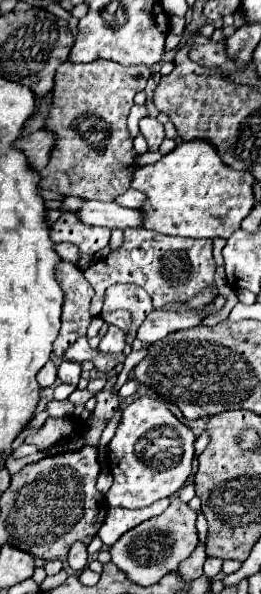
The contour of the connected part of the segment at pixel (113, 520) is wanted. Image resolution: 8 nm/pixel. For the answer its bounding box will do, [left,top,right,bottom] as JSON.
[99,499,171,547]

